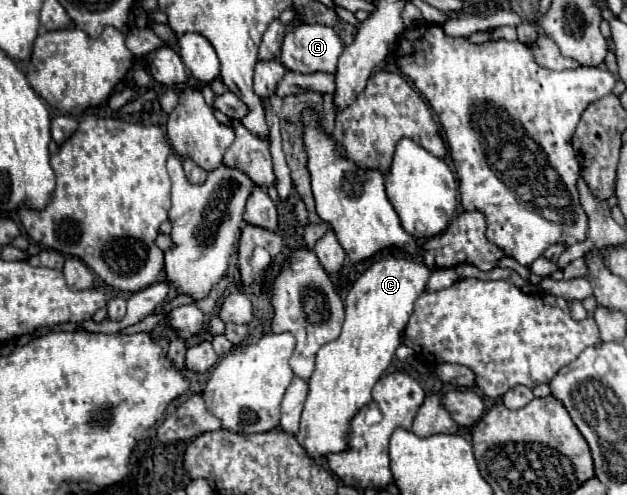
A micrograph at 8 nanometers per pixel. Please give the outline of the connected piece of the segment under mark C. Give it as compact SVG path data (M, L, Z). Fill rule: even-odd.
M385 253L353 283L353 287L345 299L343 331L335 341L323 345L319 349L317 365L309 379L309 395L305 401L305 409L303 409L301 425L299 425L299 433L297 433L297 441L303 445L303 449L309 453L309 457L317 459L317 457L325 457L327 453L337 453L341 449L347 449L345 433L349 429L349 419L361 407L371 403L371 399L373 399L371 391L373 391L375 383L379 381L379 377L383 375L383 371L389 367L389 363L395 355L395 349L401 345L405 325L413 313L413 305L415 305L417 297L427 289L429 275L431 275L431 271L423 263L419 263L411 257L405 257L405 255Z

